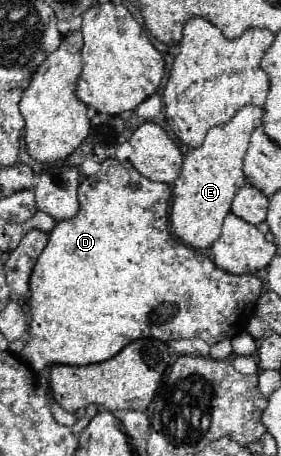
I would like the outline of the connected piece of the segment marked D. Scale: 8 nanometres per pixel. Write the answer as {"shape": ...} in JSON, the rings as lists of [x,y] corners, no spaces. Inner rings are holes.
{"shape":[[[105,159],[101,163],[101,171],[97,177],[85,177],[85,181],[79,187],[79,213],[73,219],[59,221],[55,229],[49,233],[49,241],[43,249],[43,253],[37,257],[37,263],[31,271],[27,289],[29,295],[25,299],[25,305],[31,313],[29,321],[29,341],[25,341],[25,347],[19,355],[19,359],[29,365],[35,373],[43,373],[53,365],[91,365],[91,363],[101,363],[117,355],[127,343],[141,339],[141,337],[157,337],[161,341],[173,341],[173,339],[183,339],[183,337],[201,337],[209,345],[219,343],[221,339],[233,339],[239,333],[245,331],[247,321],[255,313],[255,305],[261,295],[261,281],[255,275],[233,275],[223,269],[219,269],[211,259],[203,257],[201,253],[181,245],[175,241],[169,221],[167,221],[167,199],[169,199],[169,189],[163,183],[155,183],[147,177],[143,177],[129,161],[117,161],[117,159]]]}

